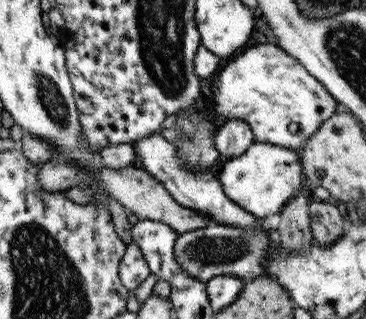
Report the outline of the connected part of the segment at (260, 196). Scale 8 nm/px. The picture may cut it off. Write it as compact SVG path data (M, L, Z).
M257 141L241 156L223 160L216 173L224 194L234 204L260 218L276 218L294 193L308 187L298 150Z

